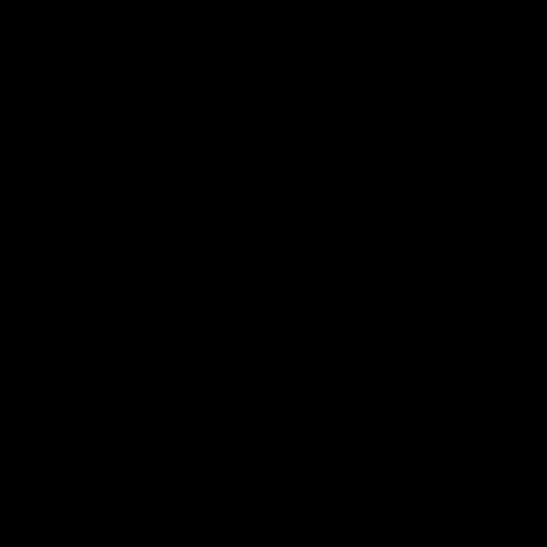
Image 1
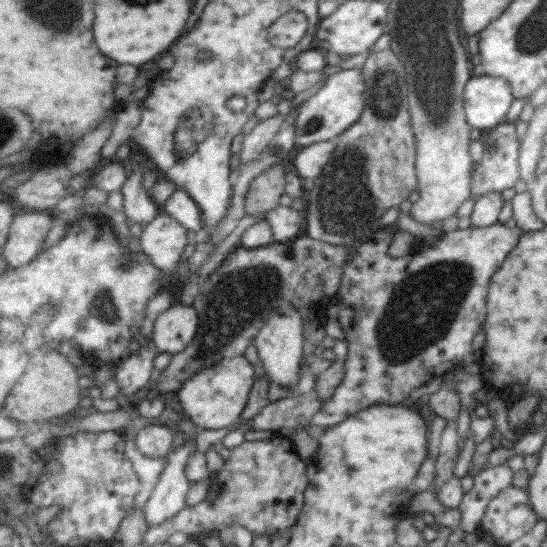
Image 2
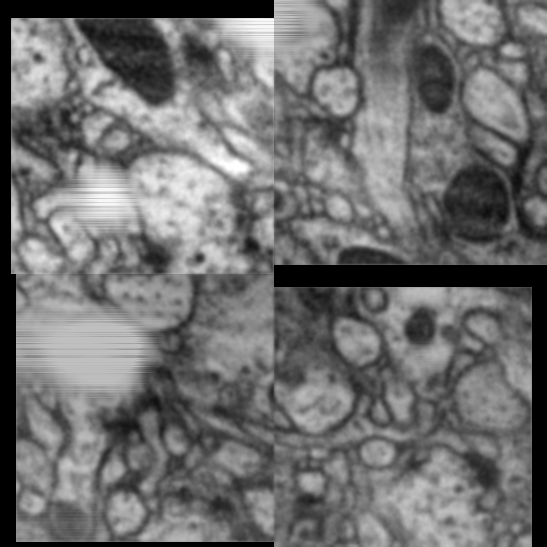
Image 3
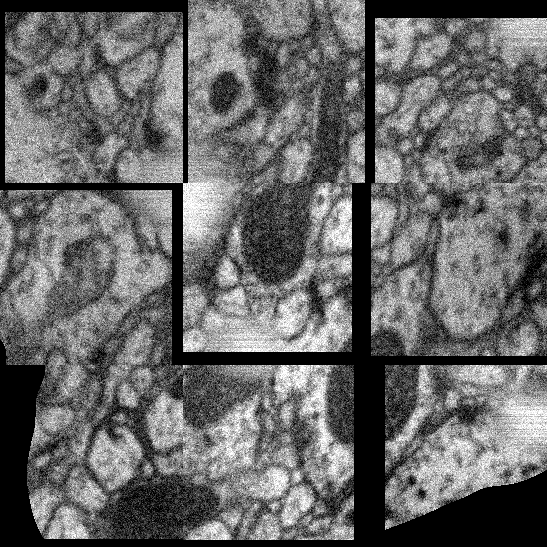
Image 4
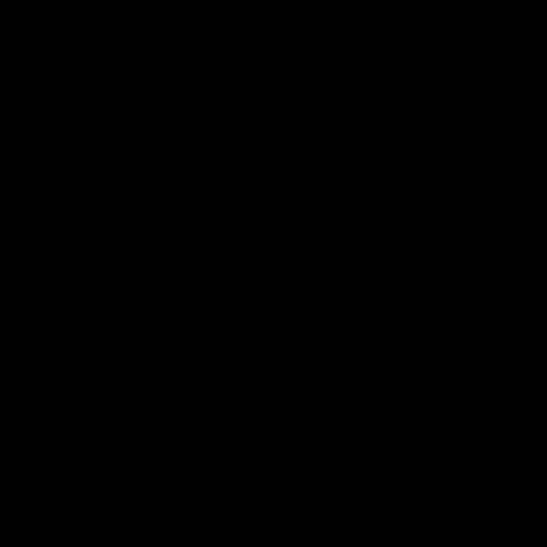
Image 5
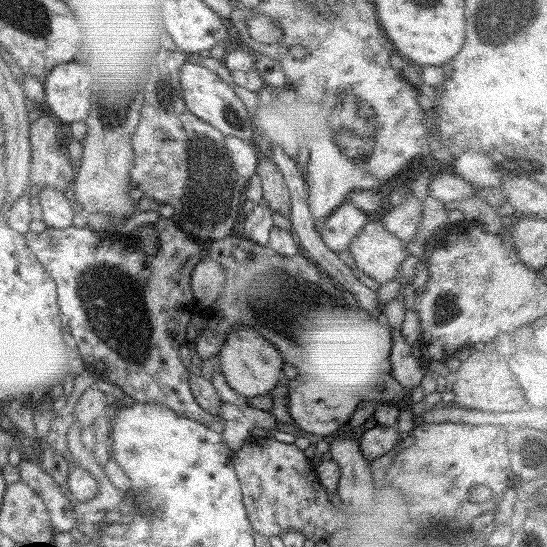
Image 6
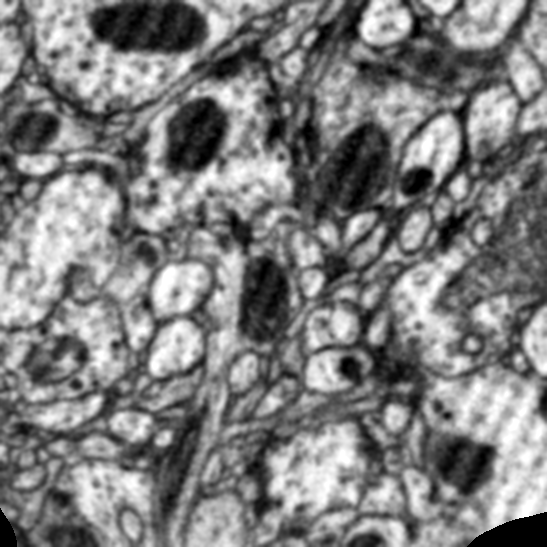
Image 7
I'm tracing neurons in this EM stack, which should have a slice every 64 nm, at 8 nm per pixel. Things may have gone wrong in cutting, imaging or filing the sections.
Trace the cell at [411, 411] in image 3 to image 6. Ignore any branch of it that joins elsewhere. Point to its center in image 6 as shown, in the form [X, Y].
[406, 369]

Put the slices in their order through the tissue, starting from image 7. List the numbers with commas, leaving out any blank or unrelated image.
7, 4, 6, 2, 3

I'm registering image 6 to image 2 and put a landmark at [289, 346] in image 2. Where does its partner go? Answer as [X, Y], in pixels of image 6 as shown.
[239, 356]

